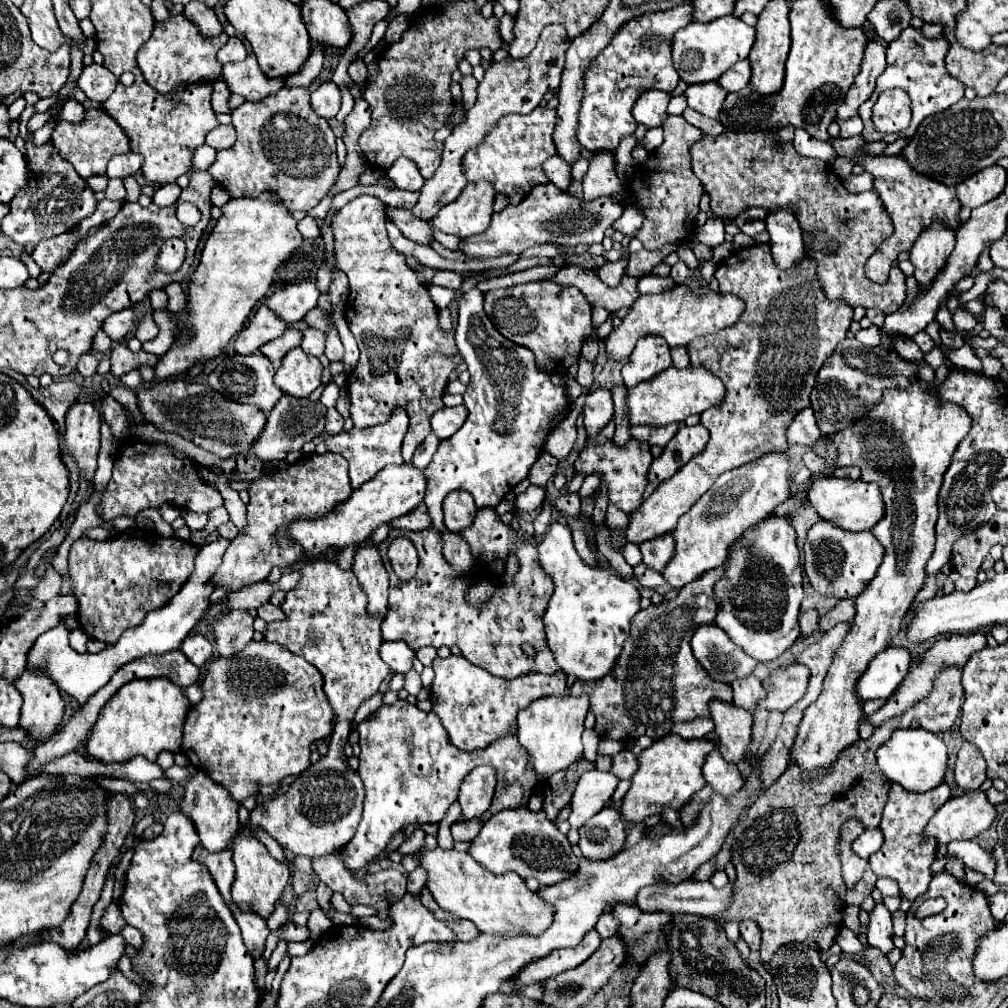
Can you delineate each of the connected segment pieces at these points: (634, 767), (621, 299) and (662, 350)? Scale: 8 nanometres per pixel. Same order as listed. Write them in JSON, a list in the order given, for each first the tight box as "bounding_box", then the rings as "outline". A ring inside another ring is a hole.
[{"bounding_box":[610,749,638,779],"outline":[[[624,749],[618,755],[614,755],[610,771],[620,779],[630,779],[638,771],[638,757],[630,749]]]},{"bounding_box":[552,265,638,311],"outline":[[[568,265],[562,267],[560,273],[556,277],[552,277],[552,281],[560,283],[560,285],[574,285],[578,287],[586,297],[588,303],[592,307],[604,307],[608,311],[618,311],[622,307],[632,305],[638,299],[638,291],[636,291],[636,283],[638,279],[634,277],[622,277],[618,287],[606,287],[594,271],[590,269],[582,269],[576,265]]]},{"bounding_box":[622,335,670,387],"outline":[[[648,335],[636,343],[636,349],[630,355],[630,361],[622,367],[622,377],[626,387],[636,387],[642,381],[652,379],[656,373],[668,369],[670,347],[664,345],[664,337]]]}]

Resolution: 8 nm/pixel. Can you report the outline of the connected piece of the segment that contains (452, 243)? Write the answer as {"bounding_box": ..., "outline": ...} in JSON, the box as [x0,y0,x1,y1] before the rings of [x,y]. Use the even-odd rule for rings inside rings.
{"bounding_box":[436,231,462,251],"outline":[[[436,231],[436,241],[440,241],[446,249],[452,249],[452,251],[460,251],[460,243],[462,243],[460,237],[456,237],[456,235],[444,235],[440,231]]]}

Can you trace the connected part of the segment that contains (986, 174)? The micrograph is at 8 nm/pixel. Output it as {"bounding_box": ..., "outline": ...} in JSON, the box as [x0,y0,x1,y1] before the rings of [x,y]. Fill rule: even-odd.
{"bounding_box":[956,165,1006,209],"outline":[[[992,165],[986,167],[978,173],[974,173],[970,179],[962,181],[960,185],[956,185],[956,193],[958,199],[964,207],[976,209],[992,199],[996,199],[1006,185],[1006,171],[1000,165]]]}

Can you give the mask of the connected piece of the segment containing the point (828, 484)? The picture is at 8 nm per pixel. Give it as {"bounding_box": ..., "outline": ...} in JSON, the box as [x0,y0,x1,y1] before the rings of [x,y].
{"bounding_box":[808,477,884,531],"outline":[[[822,477],[812,483],[808,489],[808,503],[818,511],[818,515],[846,531],[870,531],[884,517],[884,501],[882,493],[876,485],[866,483],[862,479],[838,479],[838,477]]]}

